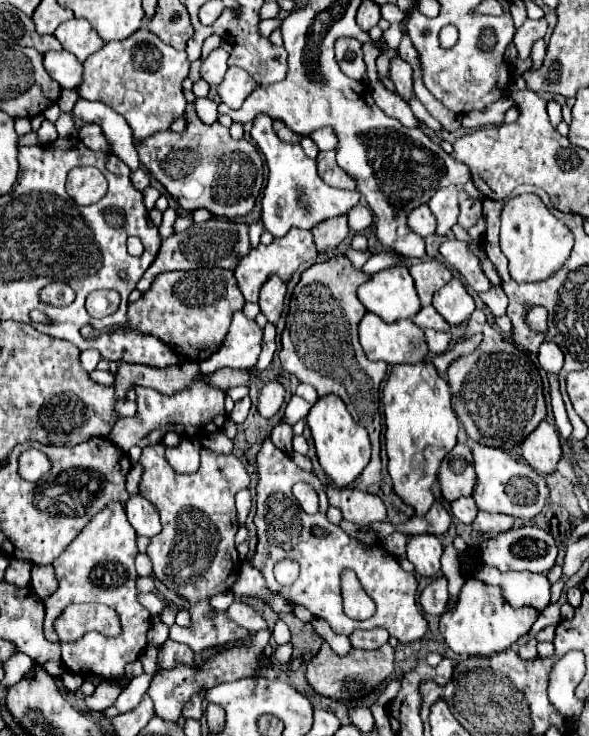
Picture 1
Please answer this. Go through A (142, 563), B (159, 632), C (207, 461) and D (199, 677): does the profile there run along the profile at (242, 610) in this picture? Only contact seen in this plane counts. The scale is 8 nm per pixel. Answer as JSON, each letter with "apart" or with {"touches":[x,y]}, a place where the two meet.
{"A":"apart","B":"apart","C":{"touches":[236,624]},"D":{"touches":[259,631]}}

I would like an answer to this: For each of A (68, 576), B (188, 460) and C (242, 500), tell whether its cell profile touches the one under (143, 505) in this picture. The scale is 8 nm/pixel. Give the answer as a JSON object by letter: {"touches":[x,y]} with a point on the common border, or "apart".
{"A":{"touches":[129,521]},"B":"apart","C":"apart"}

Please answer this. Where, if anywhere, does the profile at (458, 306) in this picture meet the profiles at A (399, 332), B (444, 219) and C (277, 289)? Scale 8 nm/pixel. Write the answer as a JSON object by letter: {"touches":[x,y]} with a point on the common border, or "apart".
{"A":"apart","B":"apart","C":"apart"}

